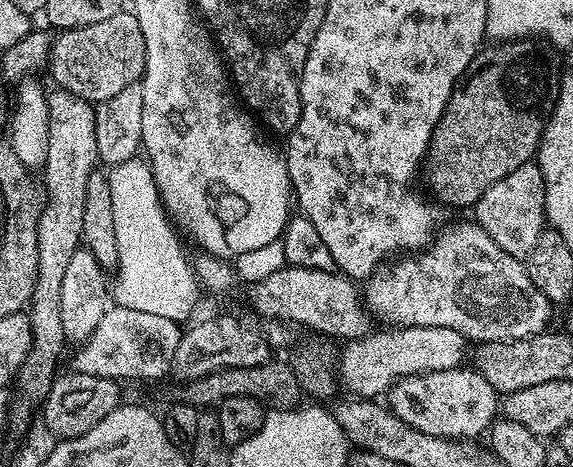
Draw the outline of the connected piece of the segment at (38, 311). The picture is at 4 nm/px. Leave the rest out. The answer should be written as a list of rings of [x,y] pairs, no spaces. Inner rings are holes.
[[[58,88],[54,92],[47,100],[48,156],[44,167],[44,205],[38,218],[38,275],[28,303],[32,349],[16,375],[16,387],[30,402],[38,402],[49,394],[51,397],[58,353],[68,342],[60,320],[60,284],[64,284],[64,271],[82,242],[88,176],[100,162],[94,131],[95,107],[66,90]]]

